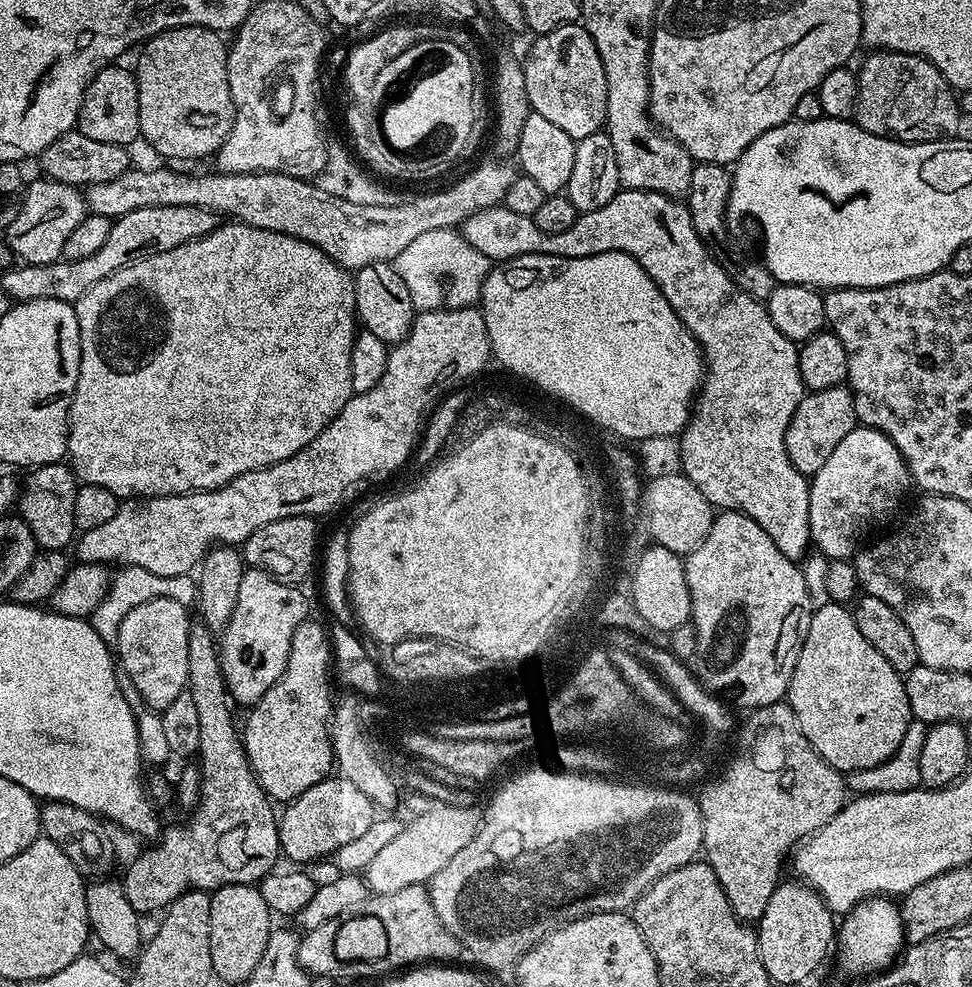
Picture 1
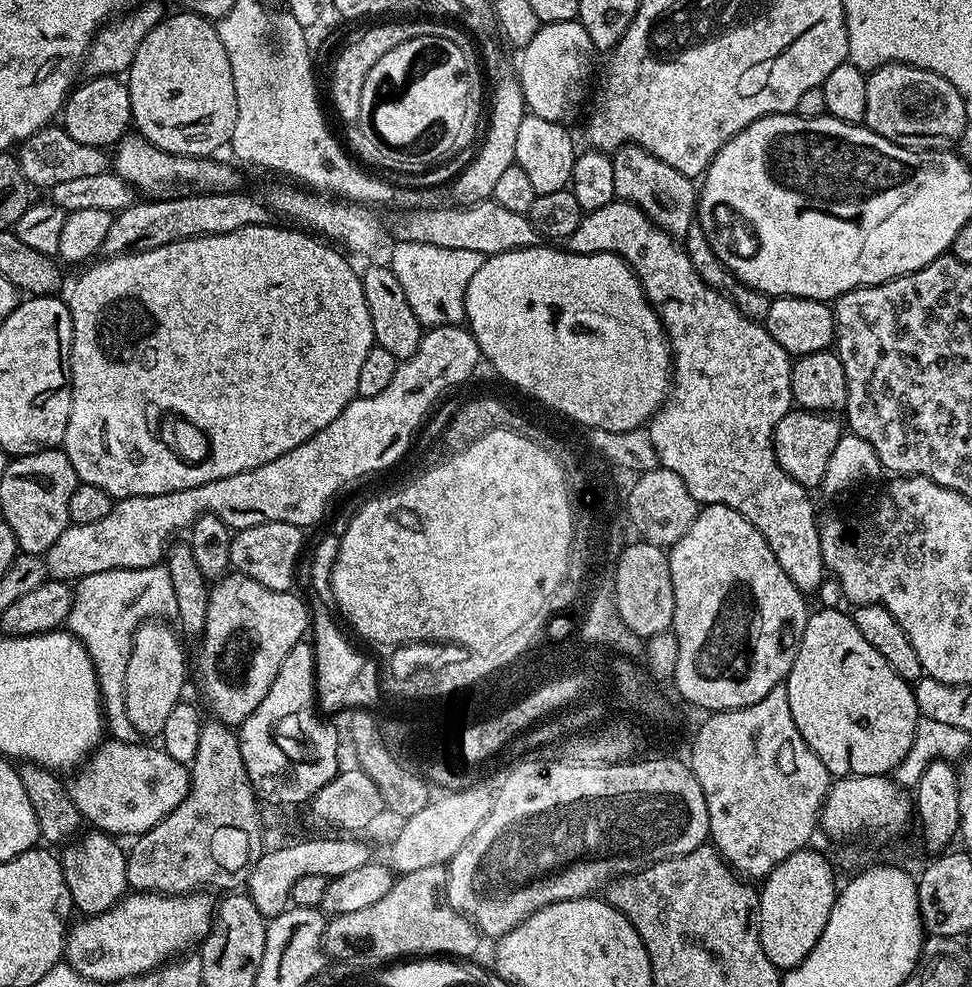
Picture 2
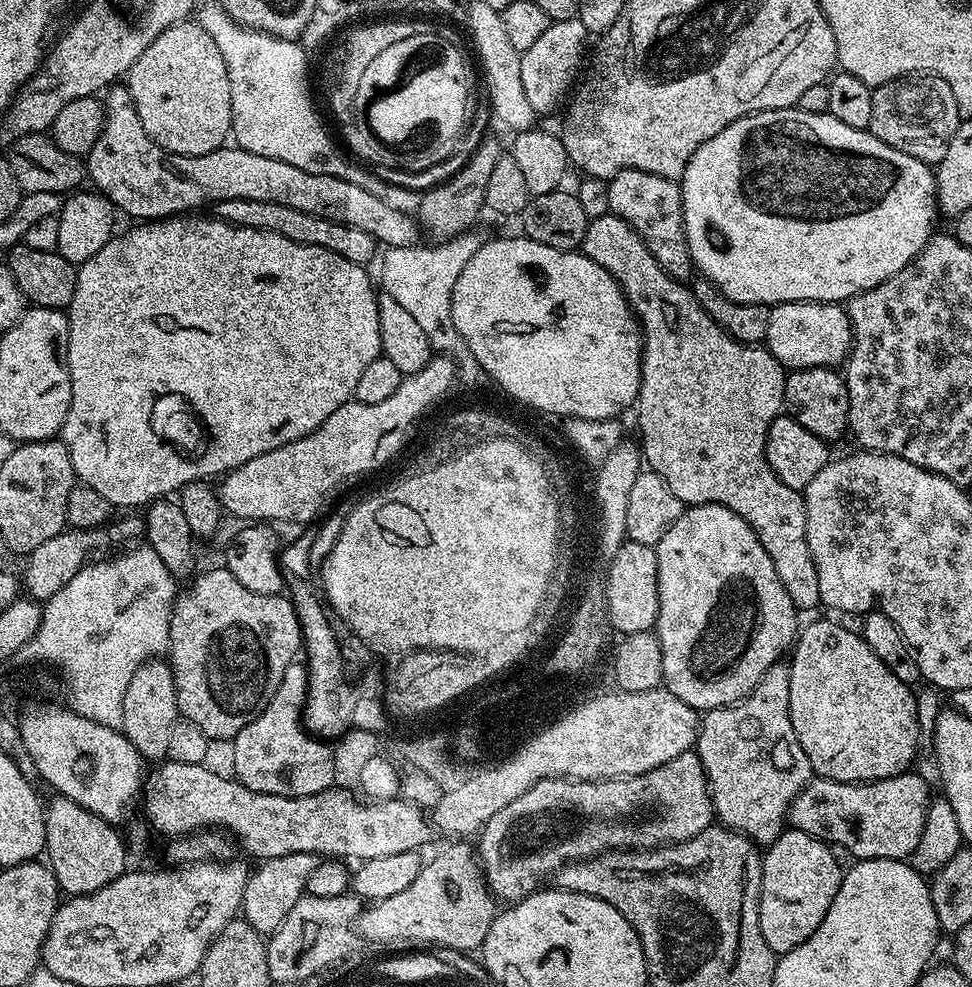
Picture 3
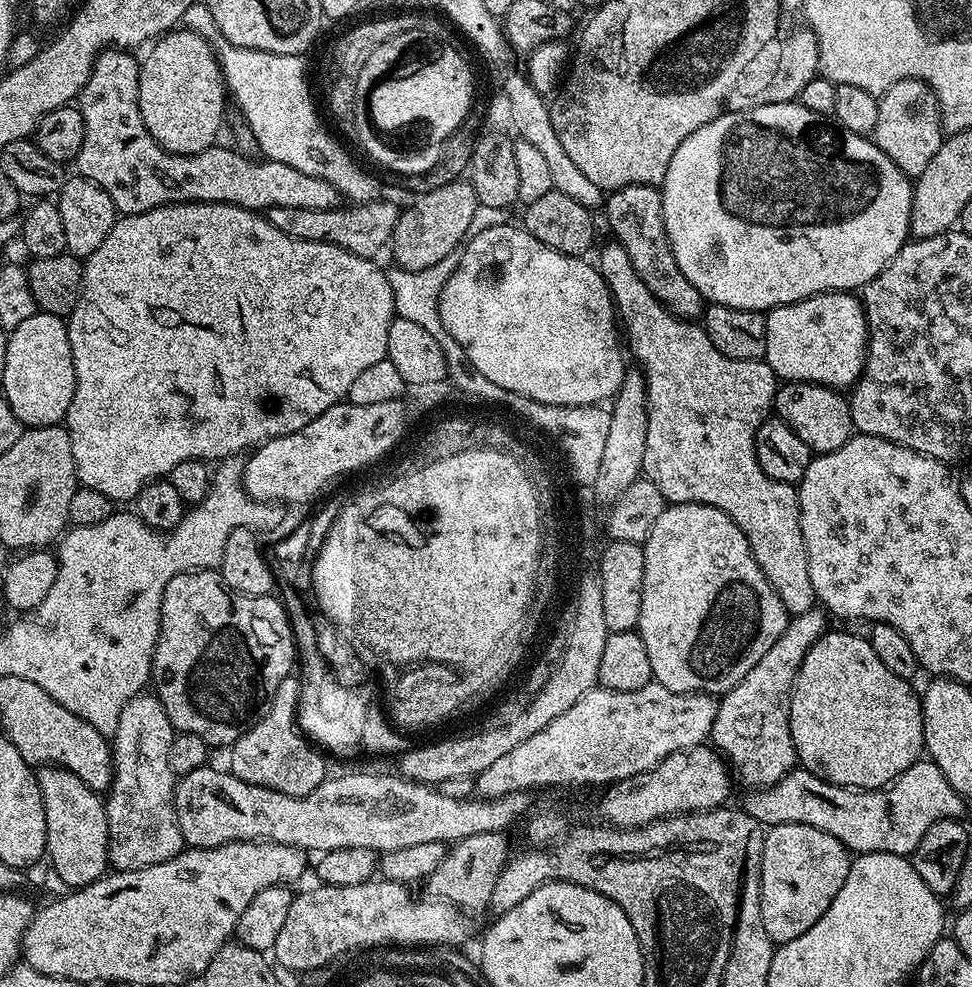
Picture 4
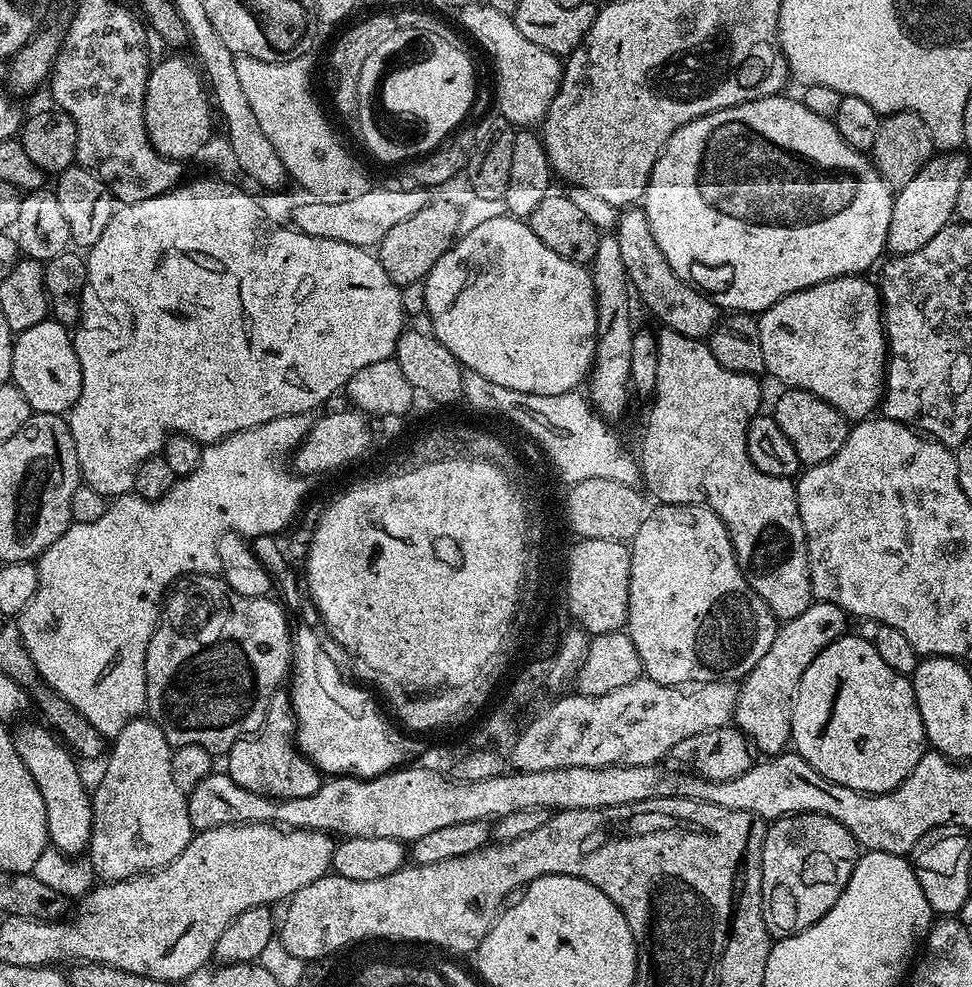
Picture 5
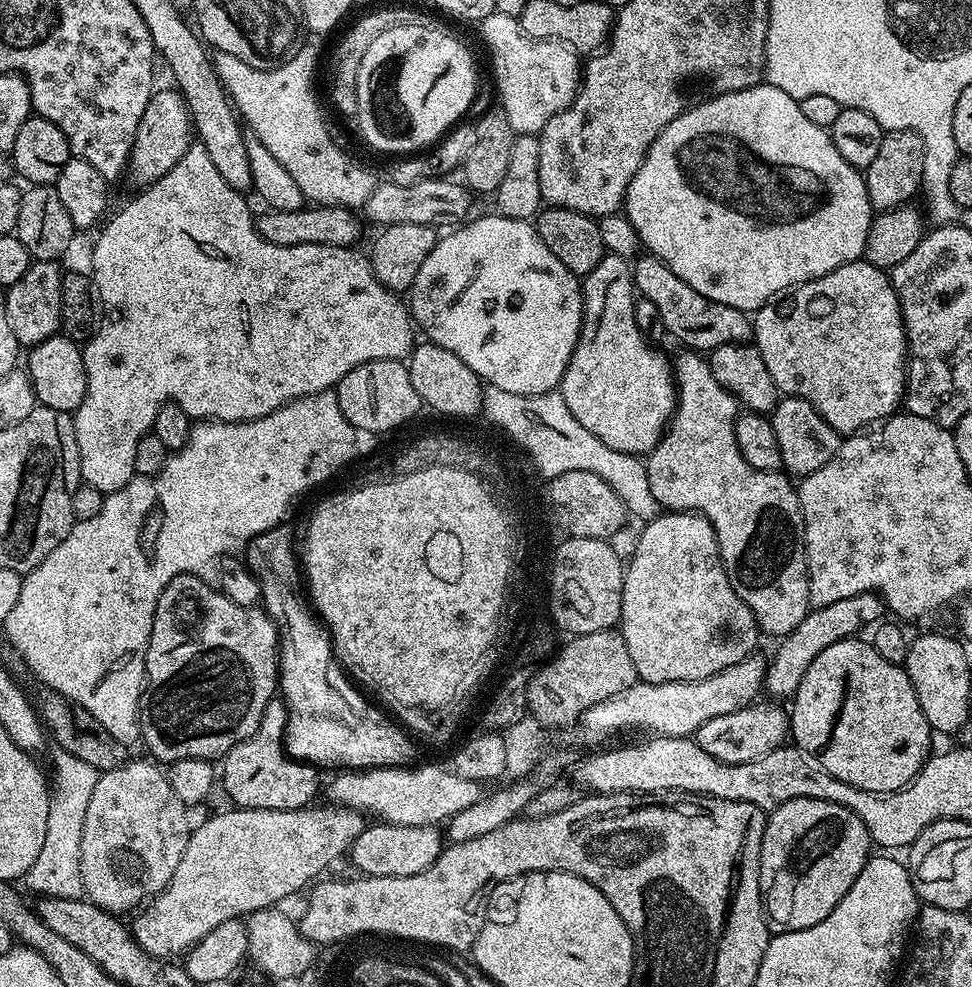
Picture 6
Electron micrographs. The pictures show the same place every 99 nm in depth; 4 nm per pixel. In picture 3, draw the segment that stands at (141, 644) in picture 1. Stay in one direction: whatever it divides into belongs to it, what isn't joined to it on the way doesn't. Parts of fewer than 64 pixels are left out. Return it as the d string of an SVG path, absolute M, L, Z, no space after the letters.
M160 658L147 660L134 670L134 678L130 678L130 686L126 686L126 698L122 698L122 731L125 738L140 751L145 761L163 761L170 746L170 726L174 726L177 719L172 668Z

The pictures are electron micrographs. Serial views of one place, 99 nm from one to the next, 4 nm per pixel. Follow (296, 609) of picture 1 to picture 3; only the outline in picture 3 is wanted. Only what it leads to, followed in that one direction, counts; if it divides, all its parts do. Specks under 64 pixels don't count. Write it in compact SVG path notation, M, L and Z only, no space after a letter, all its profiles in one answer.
M223 566L212 568L209 572L202 572L193 575L190 583L184 586L189 586L189 588L184 588L181 592L179 589L178 595L172 601L166 662L172 668L177 713L183 719L194 722L194 726L198 726L198 730L202 730L202 734L206 734L209 741L224 740L224 742L228 742L264 709L266 702L270 702L270 698L274 698L274 690L278 690L278 682L282 682L282 674L286 674L286 666L293 664L301 651L300 627L298 626L298 618L294 614L294 606L289 602L287 595L254 594L254 590L246 590L246 586L242 586L242 582L238 582L238 578L234 578L234 574L230 574L228 569Z

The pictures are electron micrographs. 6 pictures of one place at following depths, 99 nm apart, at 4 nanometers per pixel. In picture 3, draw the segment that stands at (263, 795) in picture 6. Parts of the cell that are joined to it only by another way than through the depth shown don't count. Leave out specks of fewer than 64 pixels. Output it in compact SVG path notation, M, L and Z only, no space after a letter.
M303 663L286 666L274 698L244 729L233 736L232 768L235 779L250 790L279 796L309 796L324 792L335 785L335 754L323 739L309 732L302 717L307 702L307 670Z

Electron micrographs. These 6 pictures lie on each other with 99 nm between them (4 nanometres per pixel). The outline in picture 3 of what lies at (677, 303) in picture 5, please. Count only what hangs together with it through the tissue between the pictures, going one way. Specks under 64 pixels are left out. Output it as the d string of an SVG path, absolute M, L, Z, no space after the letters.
M624 168L607 181L609 192L608 211L613 216L622 218L646 242L654 262L670 274L670 278L681 282L693 279L694 265L686 242L684 215L682 214L682 194L677 181L650 174L646 170Z

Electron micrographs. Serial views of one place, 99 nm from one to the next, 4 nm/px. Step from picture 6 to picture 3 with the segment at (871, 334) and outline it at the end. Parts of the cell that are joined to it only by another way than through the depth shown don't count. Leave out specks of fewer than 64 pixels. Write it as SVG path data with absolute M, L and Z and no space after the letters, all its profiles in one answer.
M812 300L777 304L769 311L763 343L785 369L836 368L852 351L852 323L840 304L816 304Z

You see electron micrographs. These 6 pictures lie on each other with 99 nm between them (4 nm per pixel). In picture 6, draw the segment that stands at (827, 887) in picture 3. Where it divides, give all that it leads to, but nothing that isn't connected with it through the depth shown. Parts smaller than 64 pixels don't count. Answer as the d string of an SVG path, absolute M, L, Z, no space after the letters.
M794 798L790 802L782 802L777 808L771 809L767 813L760 847L760 898L764 902L767 919L777 929L785 932L806 930L810 926L822 922L822 918L829 916L834 910L834 906L838 906L838 902L842 902L846 890L850 890L850 886L854 886L854 878L858 878L858 874L862 874L862 870L868 865L873 852L874 845L866 830L866 822L862 822L862 818L858 818L858 814L854 814L854 810L850 810L846 806L838 806L838 802L826 802L822 798Z

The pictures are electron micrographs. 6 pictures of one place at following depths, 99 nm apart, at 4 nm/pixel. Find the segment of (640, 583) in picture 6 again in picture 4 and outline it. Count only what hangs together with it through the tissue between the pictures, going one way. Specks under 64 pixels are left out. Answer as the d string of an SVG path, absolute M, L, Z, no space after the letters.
M668 504L664 513L658 518L658 522L654 522L654 526L647 538L644 539L642 547L644 550L642 610L636 628L642 638L642 643L646 646L646 655L650 658L653 681L666 686L666 690L683 693L706 692L714 697L719 697L734 686L738 686L738 682L742 682L742 678L746 678L746 674L750 674L750 669L762 659L762 654L766 654L766 650L770 650L770 646L774 646L774 642L778 642L782 630L786 630L790 619L790 614L786 610L782 598L778 598L778 594L770 586L766 574L762 574L762 570L746 542L746 534L742 534L742 530L738 525L729 516L722 514L722 510L718 510L714 506Z

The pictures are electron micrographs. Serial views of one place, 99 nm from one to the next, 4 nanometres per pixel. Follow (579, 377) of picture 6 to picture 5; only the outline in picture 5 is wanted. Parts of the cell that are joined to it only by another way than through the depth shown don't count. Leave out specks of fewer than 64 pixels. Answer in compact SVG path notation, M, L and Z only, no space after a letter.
M601 235L598 242L598 254L594 254L590 265L594 290L596 291L596 305L598 306L598 330L596 331L596 363L594 371L586 384L586 392L590 397L590 403L605 421L613 422L628 408L628 396L630 397L630 342L634 331L632 324L632 304L628 301L630 297L630 285L628 282L628 271L622 263L622 254L618 250L618 242L615 235Z

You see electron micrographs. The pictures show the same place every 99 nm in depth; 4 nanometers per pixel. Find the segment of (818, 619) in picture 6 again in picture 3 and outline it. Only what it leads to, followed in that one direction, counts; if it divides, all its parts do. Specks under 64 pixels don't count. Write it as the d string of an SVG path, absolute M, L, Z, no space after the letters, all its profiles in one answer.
M778 662L770 666L755 690L740 703L707 709L698 724L694 751L708 779L708 793L712 796L715 819L723 827L750 837L757 846L774 843L785 831L788 807L814 776L810 758L806 758L806 750L802 750L802 742L798 742L798 734L794 734L794 726L790 722L788 664Z

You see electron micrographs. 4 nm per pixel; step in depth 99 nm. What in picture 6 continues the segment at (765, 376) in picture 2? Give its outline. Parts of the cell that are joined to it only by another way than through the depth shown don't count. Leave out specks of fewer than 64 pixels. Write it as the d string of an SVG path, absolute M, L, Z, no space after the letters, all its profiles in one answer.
M684 350L681 353L681 356L675 357L674 360L674 383L677 391L676 410L672 413L668 427L664 429L663 438L653 446L652 451L647 453L646 456L650 490L654 490L654 498L658 498L661 509L673 512L699 512L701 516L708 519L710 526L714 526L714 534L720 547L720 557L724 563L726 574L730 578L730 586L734 586L734 594L738 594L738 598L742 598L742 602L746 602L746 606L750 606L750 610L756 619L756 625L765 637L783 638L789 636L798 626L798 622L802 622L802 618L808 616L812 599L808 589L809 563L804 553L804 515L800 509L800 493L797 485L783 471L754 470L754 466L750 466L750 462L746 462L746 458L742 458L742 450L738 450L738 438L734 434L738 415L737 400L721 386L718 378L714 378L707 359L701 353L695 350Z

